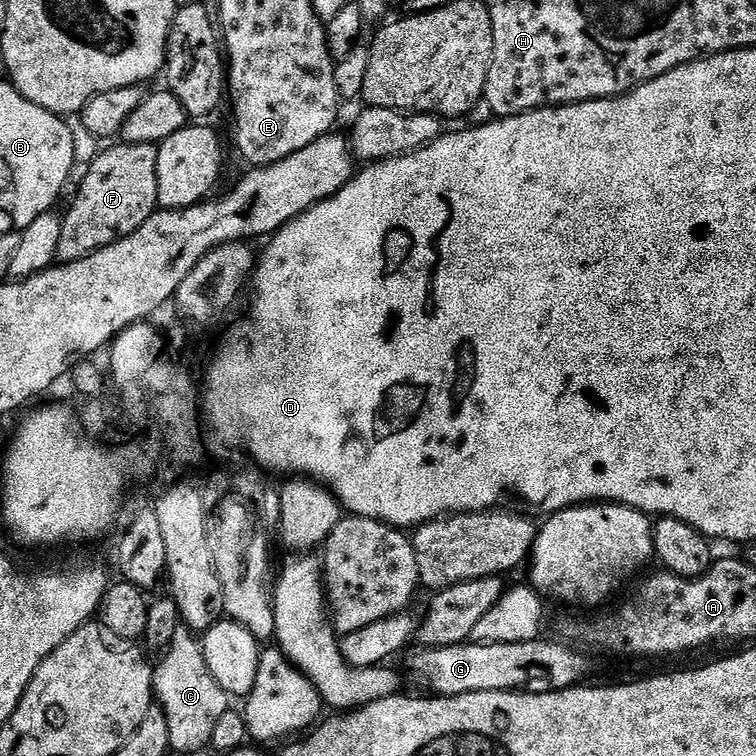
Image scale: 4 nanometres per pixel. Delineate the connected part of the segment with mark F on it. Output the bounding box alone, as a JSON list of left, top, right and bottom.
[56,142,158,262]

